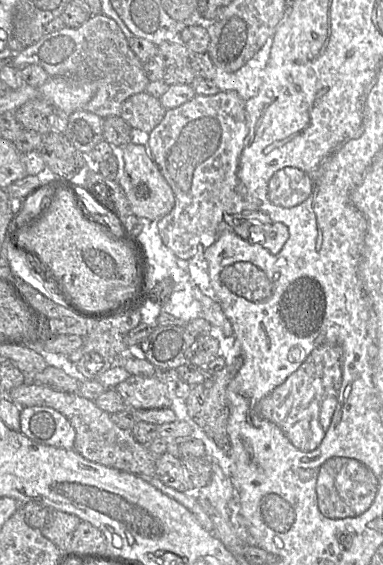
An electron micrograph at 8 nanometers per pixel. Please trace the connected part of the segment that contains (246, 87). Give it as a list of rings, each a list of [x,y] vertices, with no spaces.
[[[273,36],[269,37],[255,55],[234,72],[216,69],[212,82],[220,91],[236,91],[244,101],[256,96],[262,84],[272,44]]]

